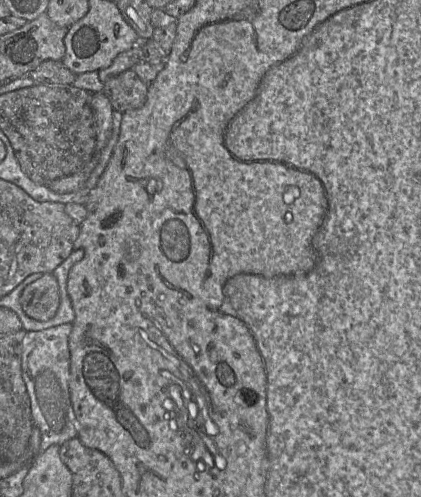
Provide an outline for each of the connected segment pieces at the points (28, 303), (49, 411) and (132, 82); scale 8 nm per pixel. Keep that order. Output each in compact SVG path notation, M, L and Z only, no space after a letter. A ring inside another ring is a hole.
M43 273L20 296L24 312L37 321L51 320L60 306L60 289L53 273Z
M65 323L44 330L27 332L22 342L22 377L25 382L34 426L41 433L40 452L52 445L61 446L76 438L77 420L70 400L69 336L72 324Z
M133 69L126 70L104 83L102 93L114 110L124 113L141 108L147 99L149 84L144 83Z

